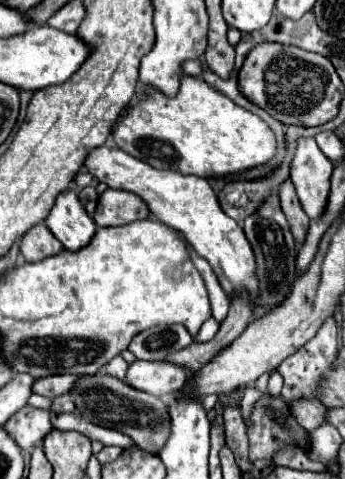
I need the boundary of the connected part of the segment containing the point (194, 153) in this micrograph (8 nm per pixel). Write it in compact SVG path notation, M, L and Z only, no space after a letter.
M184 74L178 96L168 98L156 90L148 90L148 96L120 116L116 128L112 130L114 142L120 150L130 156L158 168L158 170L176 170L182 174L194 174L202 178L226 178L260 164L270 162L276 156L278 144L270 126L256 114L236 106L230 98L222 96L218 90L210 88L202 78L190 78Z

